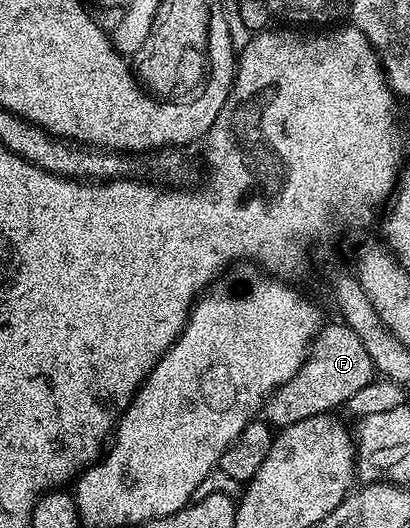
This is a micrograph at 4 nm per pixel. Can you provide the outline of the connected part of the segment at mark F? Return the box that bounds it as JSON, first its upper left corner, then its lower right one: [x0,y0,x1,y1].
[262,322,374,430]

